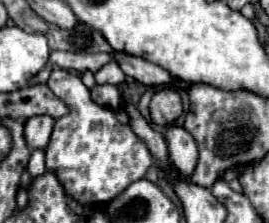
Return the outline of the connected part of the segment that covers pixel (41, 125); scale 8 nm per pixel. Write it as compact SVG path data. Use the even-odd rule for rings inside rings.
M31 117L25 121L25 131L23 137L31 149L45 149L53 131L53 117Z

